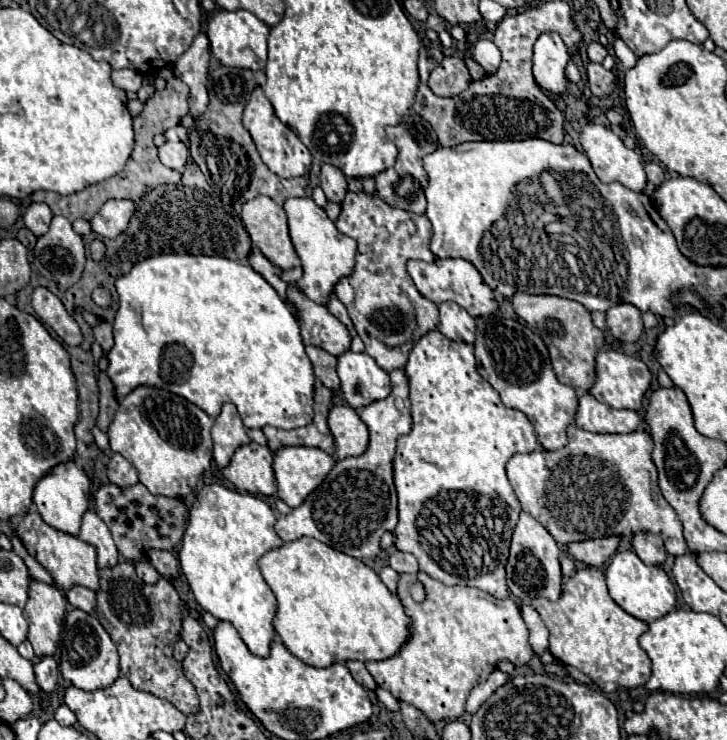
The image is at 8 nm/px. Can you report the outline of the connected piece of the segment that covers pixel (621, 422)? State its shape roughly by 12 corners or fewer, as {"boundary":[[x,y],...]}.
{"boundary":[[591,394],[579,398],[575,424],[595,434],[627,434],[641,418]]}

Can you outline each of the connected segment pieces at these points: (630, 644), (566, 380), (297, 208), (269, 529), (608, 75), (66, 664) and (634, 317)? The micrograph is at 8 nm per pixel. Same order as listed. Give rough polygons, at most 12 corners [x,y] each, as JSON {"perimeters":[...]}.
{"perimeters":[[[587,566],[531,606],[551,654],[605,694],[649,680],[647,624]],[[513,294],[561,384],[589,390],[605,338],[579,302]],[[289,198],[297,286],[327,304],[353,274],[357,242],[311,198]],[[199,490],[179,550],[197,604],[269,656],[283,544],[261,498]],[[587,64],[593,96],[605,98],[615,90],[613,72]],[[83,610],[65,618],[61,676],[99,690],[119,678],[117,646]],[[633,304],[607,310],[615,338],[637,342],[643,332],[641,312]]]}

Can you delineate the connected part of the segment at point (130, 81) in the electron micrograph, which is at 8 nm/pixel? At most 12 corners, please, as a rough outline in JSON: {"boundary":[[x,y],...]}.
{"boundary":[[113,70],[111,80],[125,92],[137,92],[139,72]]}

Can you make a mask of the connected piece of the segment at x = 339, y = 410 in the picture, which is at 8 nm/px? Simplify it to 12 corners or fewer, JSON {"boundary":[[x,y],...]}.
{"boundary":[[357,410],[329,412],[335,458],[361,456],[369,430]]}

